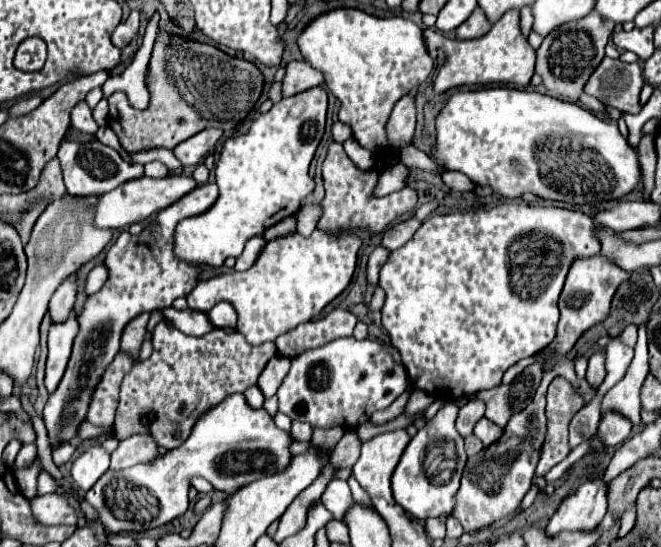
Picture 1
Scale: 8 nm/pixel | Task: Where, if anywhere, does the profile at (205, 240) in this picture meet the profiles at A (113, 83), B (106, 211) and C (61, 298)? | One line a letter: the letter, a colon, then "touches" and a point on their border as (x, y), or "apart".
A: apart
B: apart
C: apart

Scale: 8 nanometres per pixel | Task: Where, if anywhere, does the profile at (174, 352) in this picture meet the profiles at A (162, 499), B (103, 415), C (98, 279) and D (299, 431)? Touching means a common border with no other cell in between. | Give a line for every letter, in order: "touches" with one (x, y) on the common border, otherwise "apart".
A: touches (199, 418)
B: touches (118, 393)
C: apart
D: apart

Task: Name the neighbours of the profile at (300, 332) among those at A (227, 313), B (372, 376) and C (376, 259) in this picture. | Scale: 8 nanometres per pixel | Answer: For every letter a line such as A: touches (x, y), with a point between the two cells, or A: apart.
A: apart
B: touches (321, 345)
C: apart

